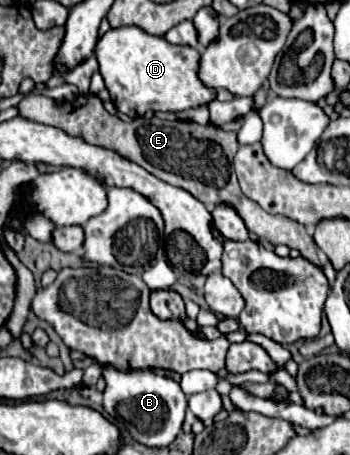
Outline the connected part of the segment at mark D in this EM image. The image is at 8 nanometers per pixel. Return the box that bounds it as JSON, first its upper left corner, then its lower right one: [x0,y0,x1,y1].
[95,26,217,118]

